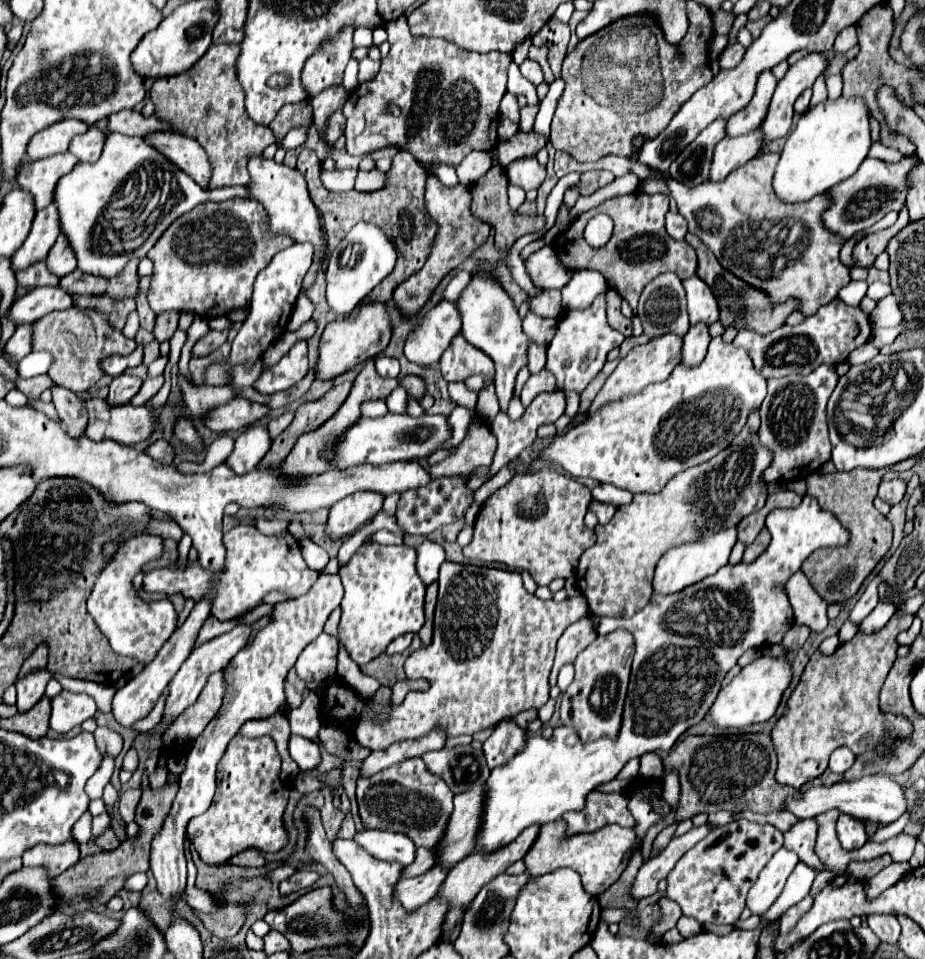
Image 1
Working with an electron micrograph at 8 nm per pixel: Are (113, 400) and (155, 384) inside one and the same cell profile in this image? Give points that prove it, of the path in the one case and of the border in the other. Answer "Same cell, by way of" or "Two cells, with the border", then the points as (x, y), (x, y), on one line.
Two cells, with the border (130, 403), (131, 399), (135, 397), (135, 395), (140, 391), (143, 382)

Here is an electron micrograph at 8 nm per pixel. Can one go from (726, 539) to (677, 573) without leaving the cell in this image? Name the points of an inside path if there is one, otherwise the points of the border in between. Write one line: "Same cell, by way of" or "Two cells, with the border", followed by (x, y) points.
Same cell, by way of (701, 553)

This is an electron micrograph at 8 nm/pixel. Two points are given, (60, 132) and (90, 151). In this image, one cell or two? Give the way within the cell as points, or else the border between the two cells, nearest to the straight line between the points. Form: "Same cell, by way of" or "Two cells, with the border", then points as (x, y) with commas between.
Two cells, with the border (69, 151), (69, 147), (72, 143), (72, 140), (76, 136), (79, 136), (80, 134), (85, 134), (89, 130), (90, 126)

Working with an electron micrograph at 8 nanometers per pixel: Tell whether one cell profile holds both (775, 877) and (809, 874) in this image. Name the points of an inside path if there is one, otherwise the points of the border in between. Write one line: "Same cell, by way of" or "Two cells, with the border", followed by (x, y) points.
Two cells, with the border (763, 915), (768, 912), (770, 906), (780, 897), (790, 874), (799, 864), (799, 861)

